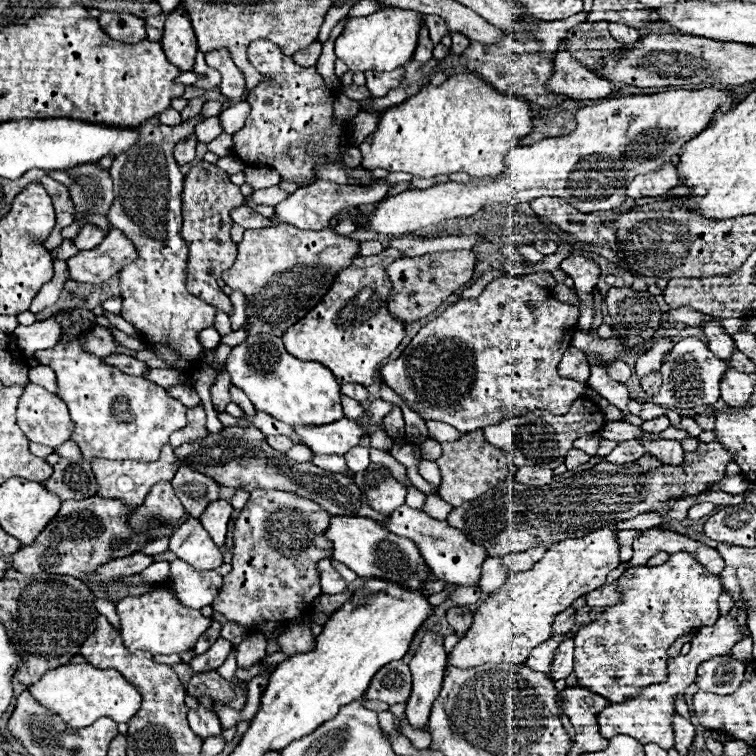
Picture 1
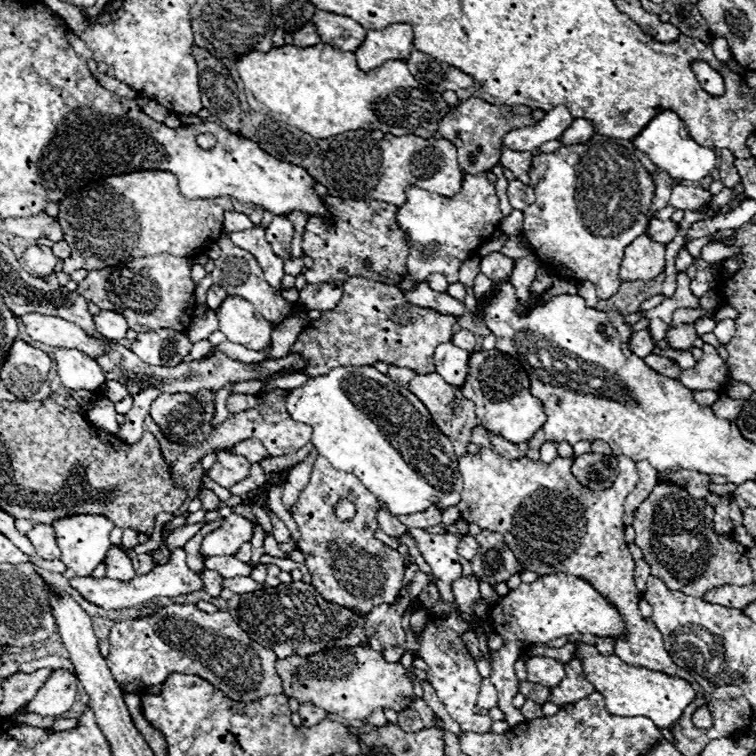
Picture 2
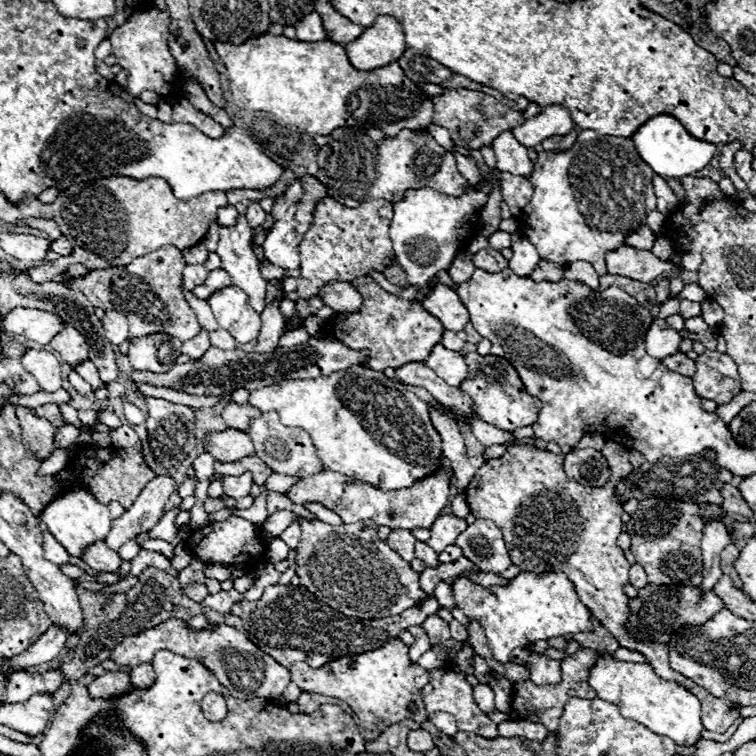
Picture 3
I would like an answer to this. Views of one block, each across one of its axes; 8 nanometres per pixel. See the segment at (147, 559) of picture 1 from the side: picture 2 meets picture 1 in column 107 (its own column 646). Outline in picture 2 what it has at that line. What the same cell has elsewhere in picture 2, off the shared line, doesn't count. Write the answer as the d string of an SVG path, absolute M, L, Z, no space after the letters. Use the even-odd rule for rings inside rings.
M636 560L636 570L634 570L634 582L636 582L636 590L644 592L646 588L646 580L650 576L650 566L644 560Z

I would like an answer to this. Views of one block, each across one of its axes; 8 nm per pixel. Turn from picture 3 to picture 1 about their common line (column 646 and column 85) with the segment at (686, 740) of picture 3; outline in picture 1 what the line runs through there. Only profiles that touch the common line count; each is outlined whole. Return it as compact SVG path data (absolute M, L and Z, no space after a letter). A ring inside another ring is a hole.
M66 664L46 672L36 684L28 686L28 692L40 706L54 712L62 722L66 722L66 726L72 728L86 728L98 718L112 718L118 724L128 722L138 712L142 702L140 692L124 680L118 670L100 670L88 664Z

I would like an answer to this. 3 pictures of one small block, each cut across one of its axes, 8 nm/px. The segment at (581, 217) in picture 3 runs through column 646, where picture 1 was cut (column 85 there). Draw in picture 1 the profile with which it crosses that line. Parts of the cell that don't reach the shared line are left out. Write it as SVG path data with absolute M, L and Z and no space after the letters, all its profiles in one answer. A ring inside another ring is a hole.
M84 164L84 166L78 166L78 168L68 168L66 170L72 178L74 178L74 184L70 186L70 196L72 196L72 202L76 206L76 218L80 216L86 216L90 224L94 226L100 226L100 228L108 228L108 218L106 218L106 212L114 200L112 196L112 180L110 180L110 174L108 172L102 172L100 170L100 164Z

